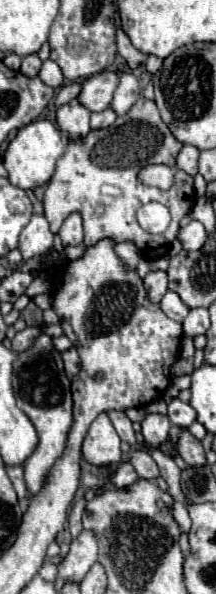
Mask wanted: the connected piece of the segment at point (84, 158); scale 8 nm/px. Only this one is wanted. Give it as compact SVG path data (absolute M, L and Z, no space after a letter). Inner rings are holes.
M139 97L139 101L125 115L119 115L113 127L91 129L89 135L81 139L69 139L65 155L57 161L55 175L51 177L43 197L45 217L51 225L51 231L57 233L65 217L77 211L83 215L85 245L93 245L103 237L111 237L117 243L135 241L145 259L153 261L165 255L179 231L179 221L193 207L193 177L179 171L175 177L179 181L171 189L161 191L157 187L143 185L137 175L141 167L153 163L173 165L181 147L183 145L161 121L155 101L149 101L145 97ZM141 201L159 201L167 205L171 211L171 223L165 233L151 235L139 227L135 213L141 207Z

